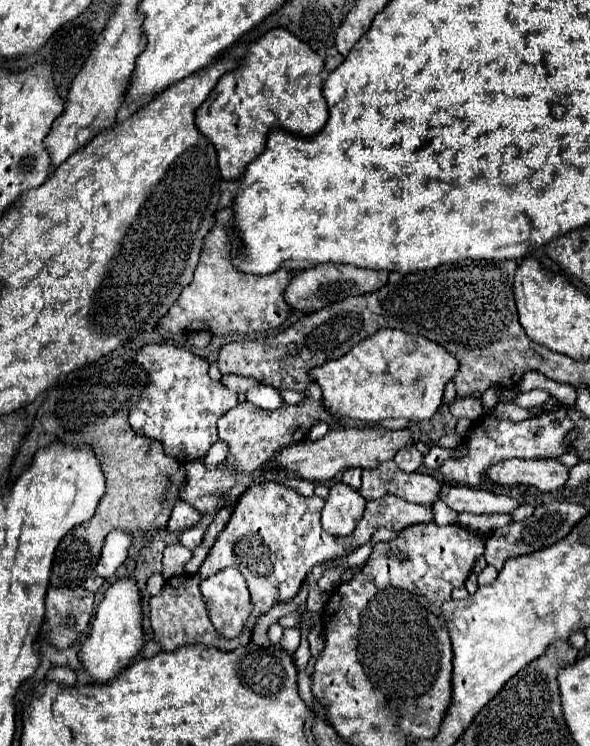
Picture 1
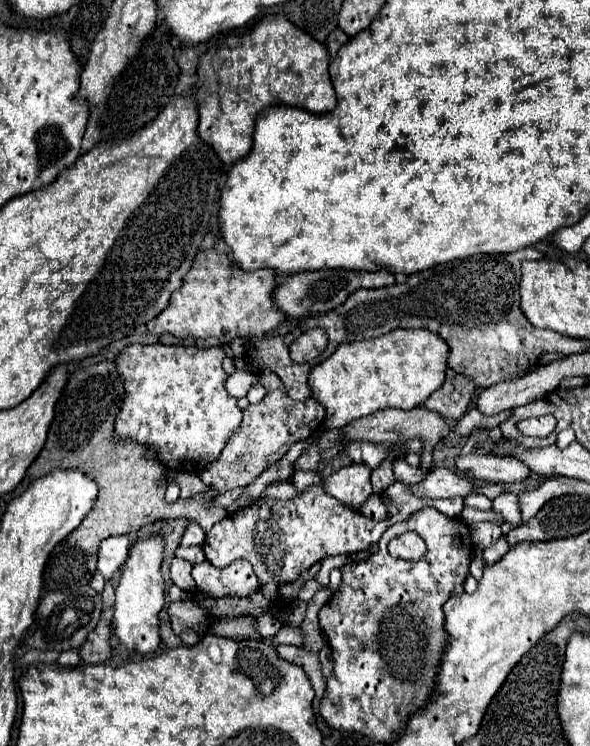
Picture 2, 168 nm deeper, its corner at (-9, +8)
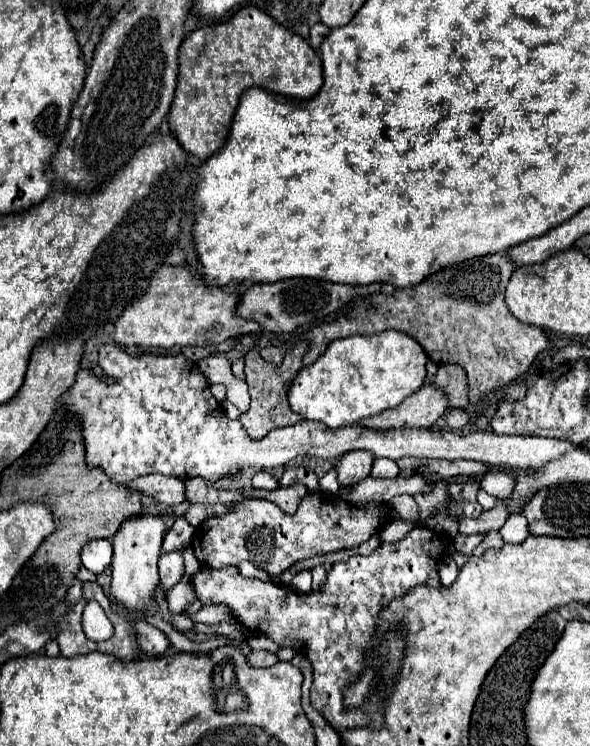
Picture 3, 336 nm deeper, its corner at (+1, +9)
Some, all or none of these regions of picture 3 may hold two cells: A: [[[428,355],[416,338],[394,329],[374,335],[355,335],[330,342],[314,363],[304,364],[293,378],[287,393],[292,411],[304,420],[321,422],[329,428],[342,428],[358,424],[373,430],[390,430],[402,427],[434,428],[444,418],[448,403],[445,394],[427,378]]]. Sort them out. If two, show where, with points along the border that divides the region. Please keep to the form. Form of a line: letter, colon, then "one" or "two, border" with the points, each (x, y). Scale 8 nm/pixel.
A: two, border (429, 381), (425, 382), (397, 405), (373, 415), (362, 417), (356, 422)

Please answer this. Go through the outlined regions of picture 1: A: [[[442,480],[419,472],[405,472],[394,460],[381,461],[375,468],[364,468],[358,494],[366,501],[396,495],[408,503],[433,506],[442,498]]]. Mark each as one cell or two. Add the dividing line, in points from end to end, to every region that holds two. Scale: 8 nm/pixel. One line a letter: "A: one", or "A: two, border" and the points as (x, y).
A: one

